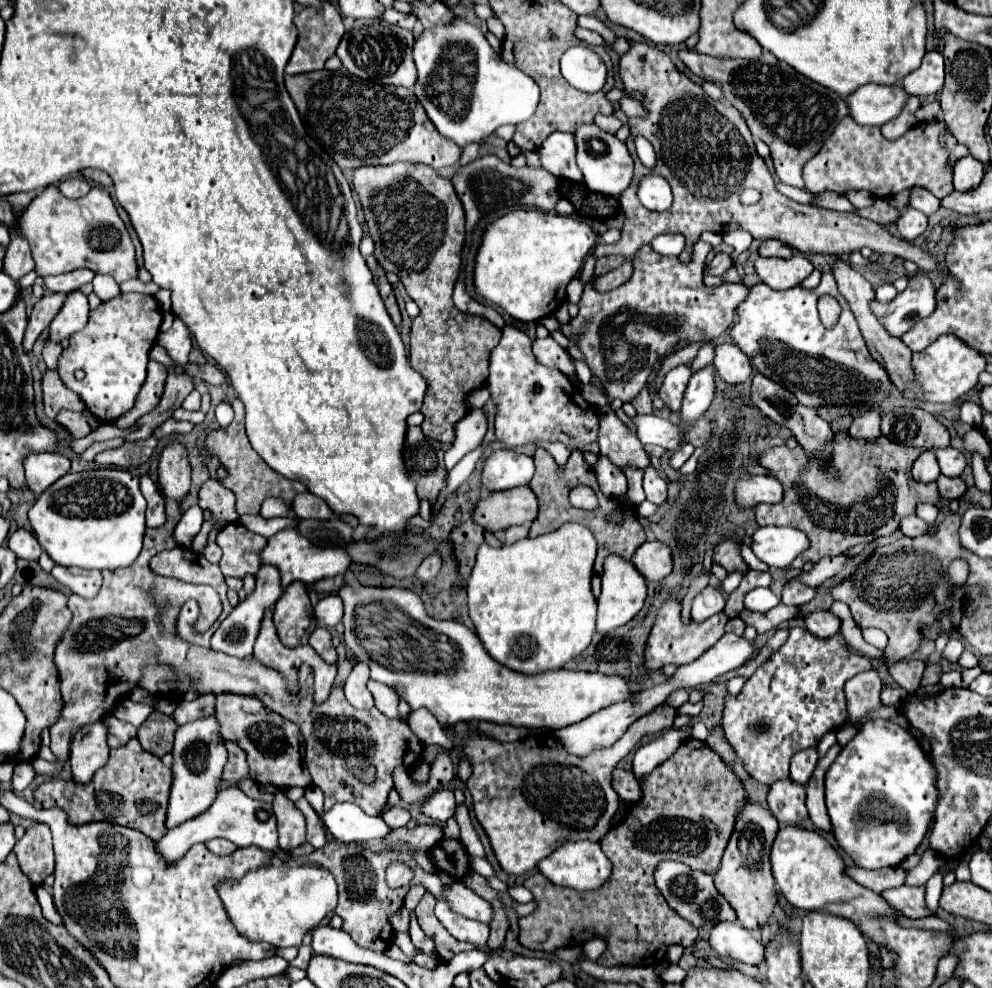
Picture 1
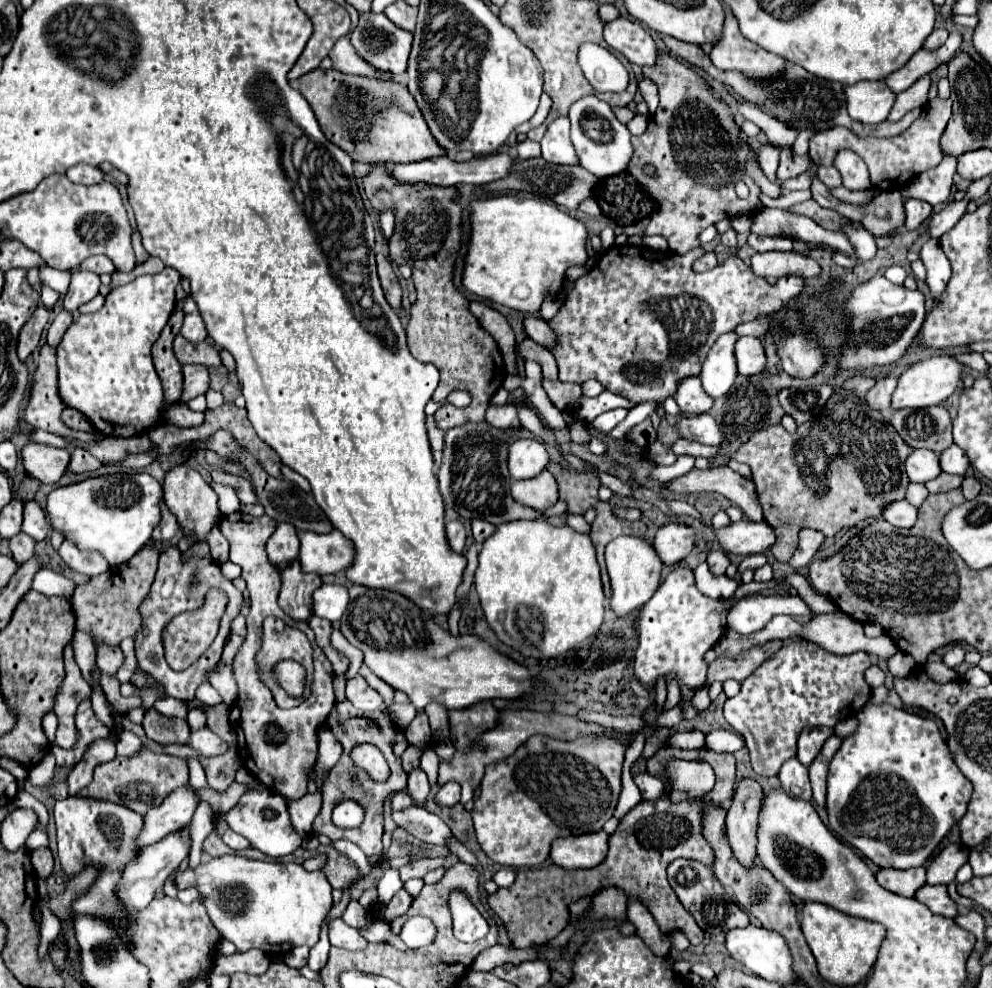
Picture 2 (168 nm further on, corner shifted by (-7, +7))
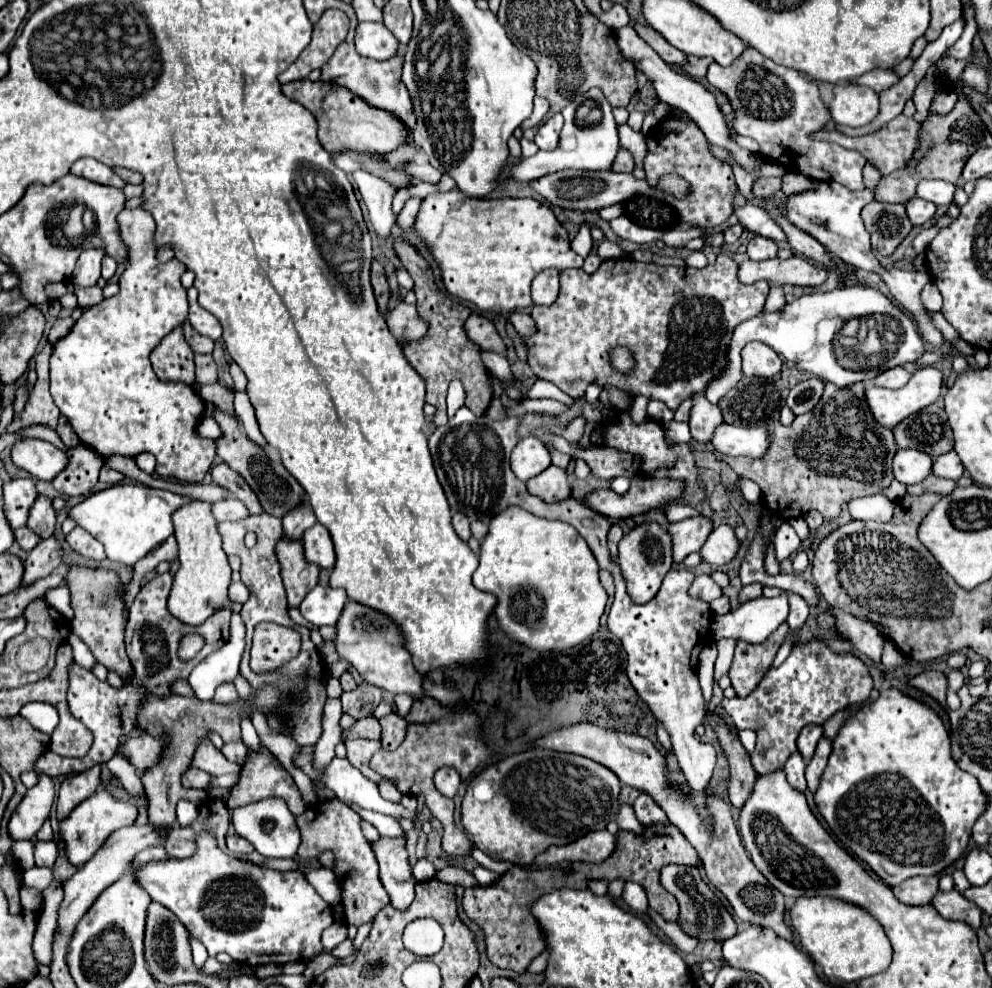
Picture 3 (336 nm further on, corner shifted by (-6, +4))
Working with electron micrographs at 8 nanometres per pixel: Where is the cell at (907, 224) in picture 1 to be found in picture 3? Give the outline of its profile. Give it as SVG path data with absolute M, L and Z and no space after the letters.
M913 198L905 206L907 206L907 216L913 226L923 226L925 222L929 222L935 216L935 210L937 210L937 206L933 202L925 202L921 198Z

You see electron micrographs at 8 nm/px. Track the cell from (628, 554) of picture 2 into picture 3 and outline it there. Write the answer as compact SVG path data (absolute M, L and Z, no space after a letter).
M641 524L633 528L629 534L625 534L619 542L619 568L621 576L627 584L627 594L635 604L645 604L653 600L653 596L659 592L659 586L665 578L665 574L671 570L671 536L667 534L665 526L659 524Z

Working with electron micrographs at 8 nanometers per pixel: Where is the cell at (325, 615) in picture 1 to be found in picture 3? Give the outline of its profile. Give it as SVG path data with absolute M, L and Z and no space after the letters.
M315 586L301 602L299 610L305 616L305 620L309 620L311 624L315 624L319 628L325 624L333 626L341 614L345 602L347 602L345 590Z

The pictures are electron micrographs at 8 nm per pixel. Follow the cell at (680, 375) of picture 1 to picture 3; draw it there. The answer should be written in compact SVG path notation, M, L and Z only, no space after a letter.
M697 394L691 396L691 412L689 412L689 428L691 428L691 436L697 442L709 442L713 436L715 426L719 426L723 422L723 416L719 412L719 408L715 404L711 404L705 394Z

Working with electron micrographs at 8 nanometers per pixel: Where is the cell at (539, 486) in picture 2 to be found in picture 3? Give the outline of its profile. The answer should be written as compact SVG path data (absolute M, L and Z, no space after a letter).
M549 466L539 476L527 480L527 488L531 496L541 496L541 500L547 500L547 504L571 496L571 484L567 480L567 474L563 468L557 466Z

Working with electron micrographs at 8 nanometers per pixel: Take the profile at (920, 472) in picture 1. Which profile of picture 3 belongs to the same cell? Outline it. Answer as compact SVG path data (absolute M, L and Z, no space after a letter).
M899 450L893 458L893 472L895 478L903 484L917 484L923 482L925 476L931 474L933 460L925 452L917 450Z

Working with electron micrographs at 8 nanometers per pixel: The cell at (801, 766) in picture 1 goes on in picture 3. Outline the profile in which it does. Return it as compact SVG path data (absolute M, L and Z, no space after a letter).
M809 724L801 730L799 738L797 738L797 748L803 756L805 762L809 762L813 758L813 752L817 748L817 742L823 738L823 728L821 726L815 726L815 724Z

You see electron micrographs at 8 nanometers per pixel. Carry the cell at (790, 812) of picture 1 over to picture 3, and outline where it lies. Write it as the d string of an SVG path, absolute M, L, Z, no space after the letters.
M795 752L795 754L787 760L783 772L787 774L787 782L789 782L793 788L797 788L799 792L805 792L805 790L807 790L807 782L805 782L805 762L803 762L803 758L801 758L799 752Z

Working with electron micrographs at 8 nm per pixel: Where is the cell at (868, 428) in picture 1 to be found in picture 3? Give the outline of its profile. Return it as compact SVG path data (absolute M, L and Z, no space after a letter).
M897 366L897 368L891 368L891 370L883 372L881 376L877 376L877 378L873 380L873 384L875 384L875 386L883 386L883 388L895 390L895 388L899 388L899 386L905 386L909 378L911 378L911 372L909 372L907 368Z

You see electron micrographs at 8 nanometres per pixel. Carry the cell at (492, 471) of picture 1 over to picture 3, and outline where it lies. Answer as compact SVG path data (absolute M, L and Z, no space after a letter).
M535 436L519 440L511 452L511 470L523 482L541 474L549 464L551 464L549 450Z

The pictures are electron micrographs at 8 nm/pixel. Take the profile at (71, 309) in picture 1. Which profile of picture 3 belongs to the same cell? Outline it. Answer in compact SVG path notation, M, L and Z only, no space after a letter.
M85 250L79 260L77 266L73 270L71 282L77 288L91 288L97 284L97 280L101 278L101 258L105 256L103 250Z

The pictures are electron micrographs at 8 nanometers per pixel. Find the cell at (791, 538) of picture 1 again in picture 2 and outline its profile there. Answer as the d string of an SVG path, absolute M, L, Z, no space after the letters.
M738 521L730 523L726 527L714 529L716 541L724 553L730 555L754 555L754 553L764 553L776 543L776 533L764 521L752 523L752 521Z

